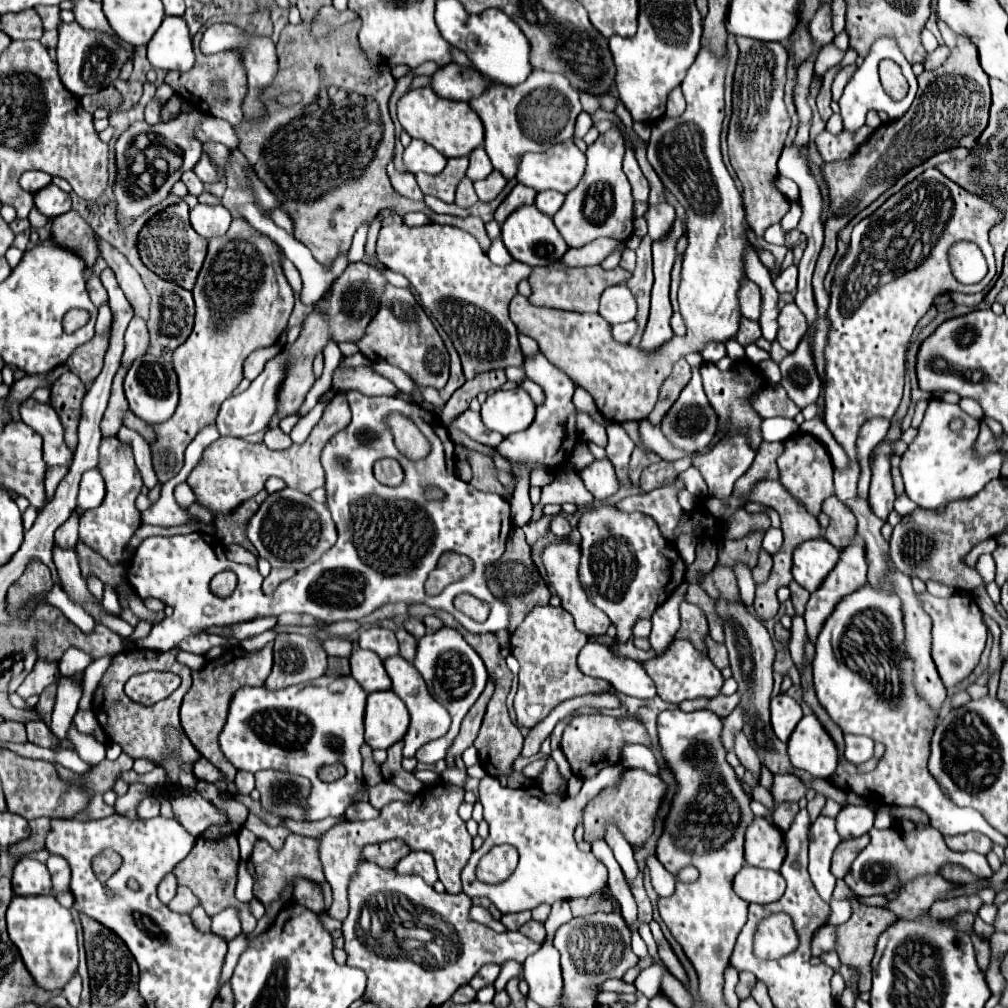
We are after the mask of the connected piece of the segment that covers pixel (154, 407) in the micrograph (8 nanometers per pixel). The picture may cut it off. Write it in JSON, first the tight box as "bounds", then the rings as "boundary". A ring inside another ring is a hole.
{"bounds":[125,354,179,424],"boundary":[[[151,354],[137,358],[125,376],[125,396],[129,400],[129,410],[141,420],[145,420],[147,424],[167,422],[173,416],[179,400],[177,374],[173,366],[169,362],[165,364],[163,358],[153,358]]]}

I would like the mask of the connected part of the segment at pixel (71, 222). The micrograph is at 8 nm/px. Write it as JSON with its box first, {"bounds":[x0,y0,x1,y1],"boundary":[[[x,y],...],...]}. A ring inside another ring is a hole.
{"bounds":[53,210,99,266],"boundary":[[[69,210],[53,220],[53,238],[59,244],[69,244],[71,250],[77,250],[77,254],[87,260],[87,266],[95,264],[99,254],[97,234],[75,210]]]}

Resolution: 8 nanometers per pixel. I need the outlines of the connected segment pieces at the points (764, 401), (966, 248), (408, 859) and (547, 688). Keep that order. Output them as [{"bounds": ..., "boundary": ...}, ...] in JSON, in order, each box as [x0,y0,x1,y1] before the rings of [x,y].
[{"bounds":[752,384,801,418],"boundary":[[[775,384],[775,386],[765,386],[765,390],[752,398],[755,410],[761,414],[761,418],[769,416],[783,416],[783,418],[795,418],[801,408],[787,396],[785,388]]]},{"bounds":[949,242,987,284],"boundary":[[[957,242],[957,246],[949,250],[949,262],[955,278],[963,284],[975,284],[987,274],[985,256],[973,242]]]},{"bounds":[395,852,437,886],"boundary":[[[409,852],[405,858],[401,858],[401,862],[395,866],[397,874],[419,874],[429,886],[433,886],[437,882],[437,870],[435,870],[435,862],[433,856],[427,852]]]},{"bounds":[511,606,609,728],"boundary":[[[535,606],[521,622],[517,632],[511,634],[511,654],[521,664],[519,690],[515,696],[515,712],[519,726],[533,728],[559,702],[589,692],[603,692],[609,688],[605,680],[589,678],[577,668],[577,654],[585,646],[585,642],[587,636],[575,628],[573,616],[561,606]]]}]

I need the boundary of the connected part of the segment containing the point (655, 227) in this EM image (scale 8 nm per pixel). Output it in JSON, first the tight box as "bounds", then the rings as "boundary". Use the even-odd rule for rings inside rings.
{"bounds":[645,202,675,240],"boundary":[[[659,202],[649,206],[649,210],[645,212],[645,220],[649,224],[649,236],[653,240],[659,238],[659,234],[665,234],[665,230],[669,230],[669,222],[673,222],[675,218],[675,208],[667,202]]]}

